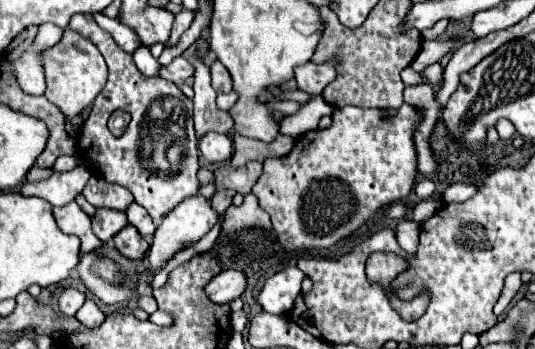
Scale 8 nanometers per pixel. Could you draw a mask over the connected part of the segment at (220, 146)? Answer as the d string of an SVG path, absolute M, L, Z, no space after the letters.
M207 132L205 136L199 138L199 152L209 164L225 162L233 154L233 142L227 134L219 132Z

